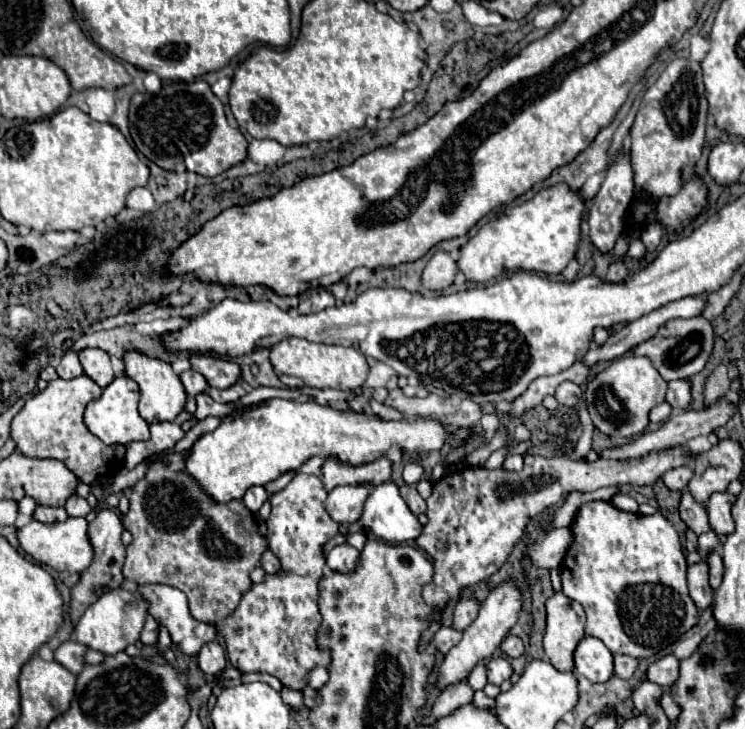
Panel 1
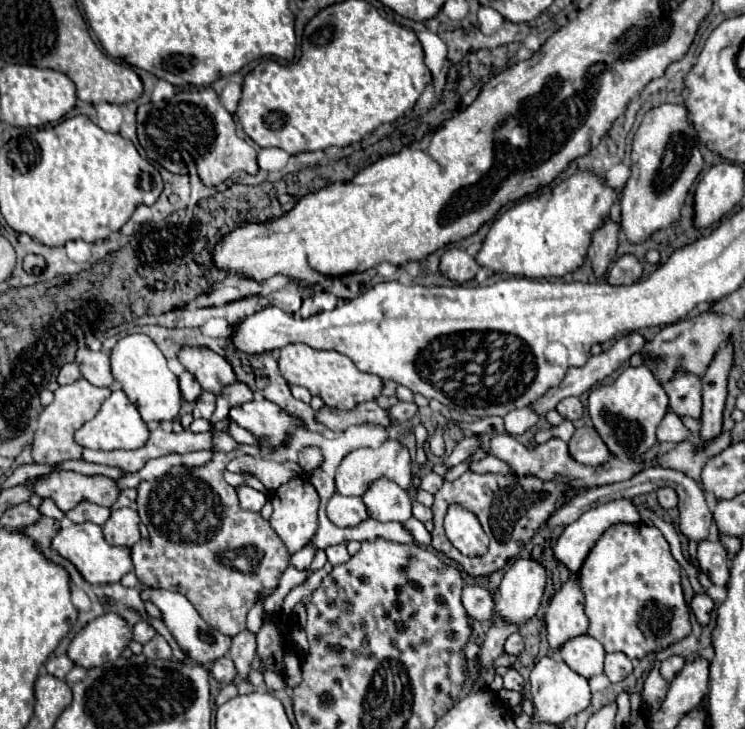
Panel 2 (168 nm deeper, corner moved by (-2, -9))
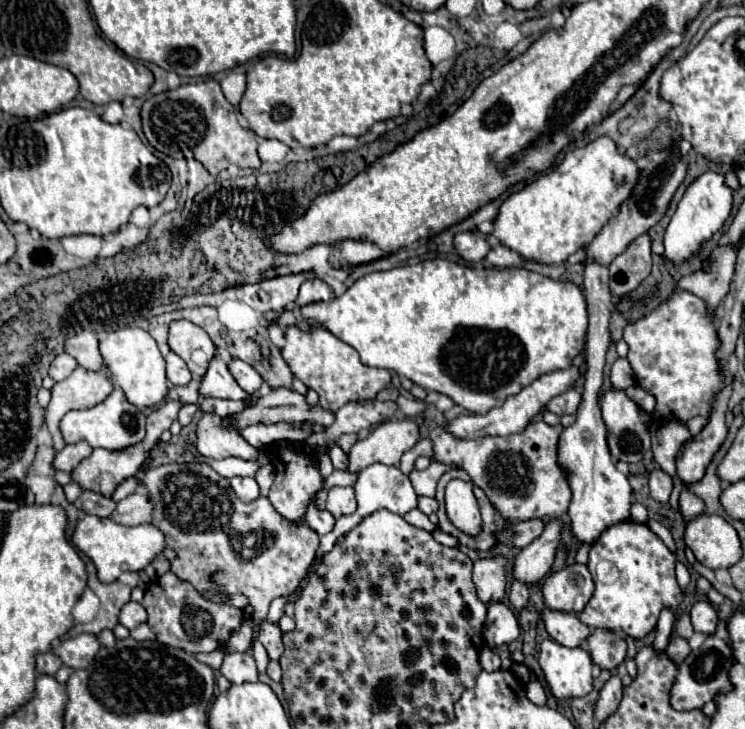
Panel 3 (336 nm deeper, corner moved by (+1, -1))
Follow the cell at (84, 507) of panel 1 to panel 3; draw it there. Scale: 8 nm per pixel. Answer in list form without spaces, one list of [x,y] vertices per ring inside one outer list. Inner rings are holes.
[[[92,490],[82,492],[82,496],[74,504],[84,514],[94,514],[94,516],[110,516],[116,508],[116,502],[112,498],[106,498],[98,492],[92,492]]]

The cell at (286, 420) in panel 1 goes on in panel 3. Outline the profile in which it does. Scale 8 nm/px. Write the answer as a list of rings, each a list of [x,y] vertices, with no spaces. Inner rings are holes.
[[[220,354],[212,358],[198,394],[200,398],[246,398],[246,392],[236,384]]]

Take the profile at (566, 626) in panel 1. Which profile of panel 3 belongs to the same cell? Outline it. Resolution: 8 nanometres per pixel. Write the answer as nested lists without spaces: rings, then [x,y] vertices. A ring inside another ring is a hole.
[[[572,564],[550,574],[544,580],[542,592],[546,606],[552,610],[580,612],[594,592],[594,582],[584,564]]]

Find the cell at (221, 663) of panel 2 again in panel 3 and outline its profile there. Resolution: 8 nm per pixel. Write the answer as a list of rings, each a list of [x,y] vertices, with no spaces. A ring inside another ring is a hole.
[[[242,652],[242,654],[226,654],[220,674],[226,676],[232,684],[244,684],[244,682],[258,682],[258,672],[256,672],[256,662],[252,654]]]

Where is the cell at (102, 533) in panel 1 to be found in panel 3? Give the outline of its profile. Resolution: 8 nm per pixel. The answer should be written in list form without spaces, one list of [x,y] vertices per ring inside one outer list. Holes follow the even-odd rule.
[[[134,492],[118,502],[118,508],[112,512],[112,520],[122,526],[138,526],[150,522],[154,504],[150,502],[148,492]]]

